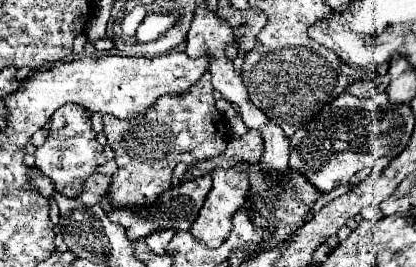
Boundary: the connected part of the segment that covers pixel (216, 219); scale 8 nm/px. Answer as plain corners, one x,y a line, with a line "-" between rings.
245,161
245,163
233,165
231,169
211,171
213,187
211,187
201,211
199,211
197,221
191,227
193,237
201,239
209,247
219,247
227,239
227,235
231,231
231,217
245,203
245,197
249,193
249,169
251,169
251,165
247,165
247,161

